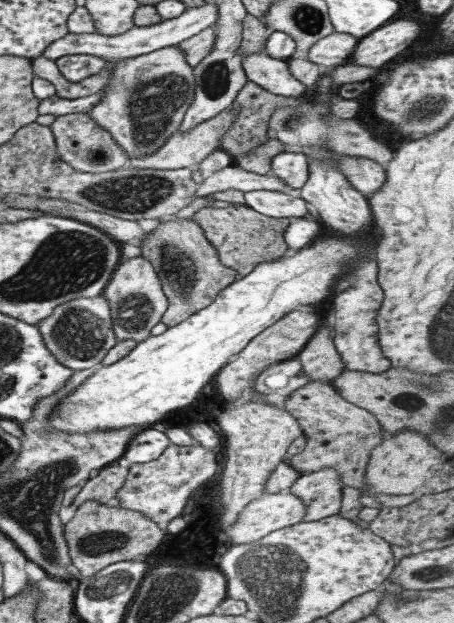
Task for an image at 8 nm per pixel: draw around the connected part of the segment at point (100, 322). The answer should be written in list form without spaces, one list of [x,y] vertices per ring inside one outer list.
[[[103,295],[95,298],[77,298],[61,304],[37,324],[46,347],[67,368],[74,371],[91,368],[104,360],[104,356],[118,343],[113,330],[111,306]]]

